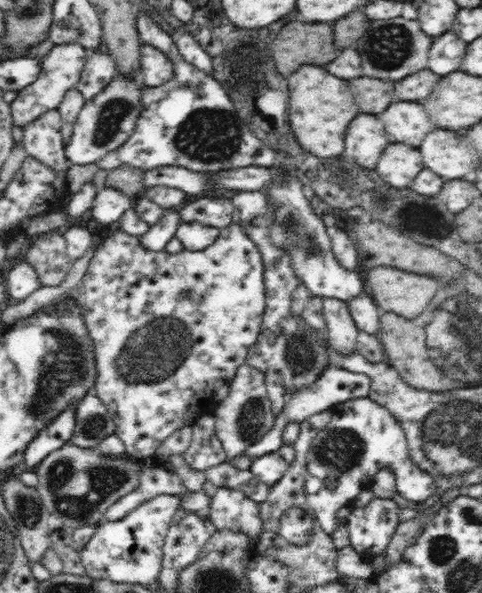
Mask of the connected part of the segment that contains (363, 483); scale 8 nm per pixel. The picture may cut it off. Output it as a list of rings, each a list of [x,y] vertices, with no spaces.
[[[369,397],[334,406],[330,423],[312,439],[306,459],[306,498],[322,532],[338,528],[336,512],[340,508],[353,510],[360,492],[372,492],[372,480],[379,470],[390,469],[394,473],[396,490],[410,503],[424,502],[434,494],[433,475],[412,462],[407,444],[401,424],[385,406]]]

